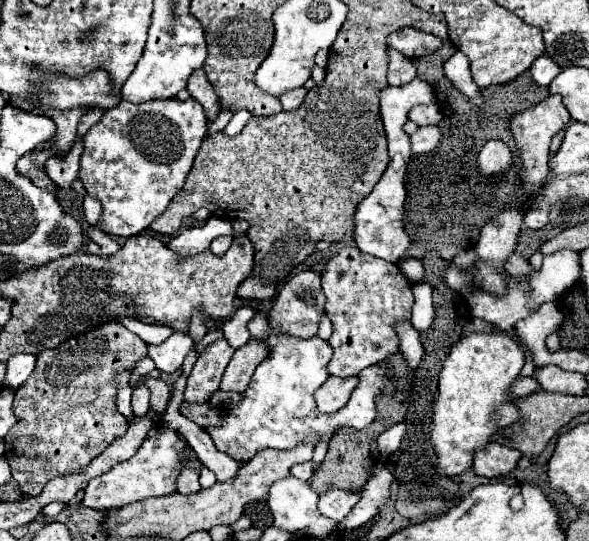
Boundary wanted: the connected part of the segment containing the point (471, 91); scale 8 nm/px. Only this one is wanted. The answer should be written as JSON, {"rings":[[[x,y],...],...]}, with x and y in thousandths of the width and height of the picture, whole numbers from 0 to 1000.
{"rings":[[[776,94],[769,105],[762,105],[756,113],[756,139],[766,150],[766,157],[796,183],[796,190],[806,201],[820,201],[817,161],[803,150],[800,128],[796,128],[796,113],[783,94]]]}

